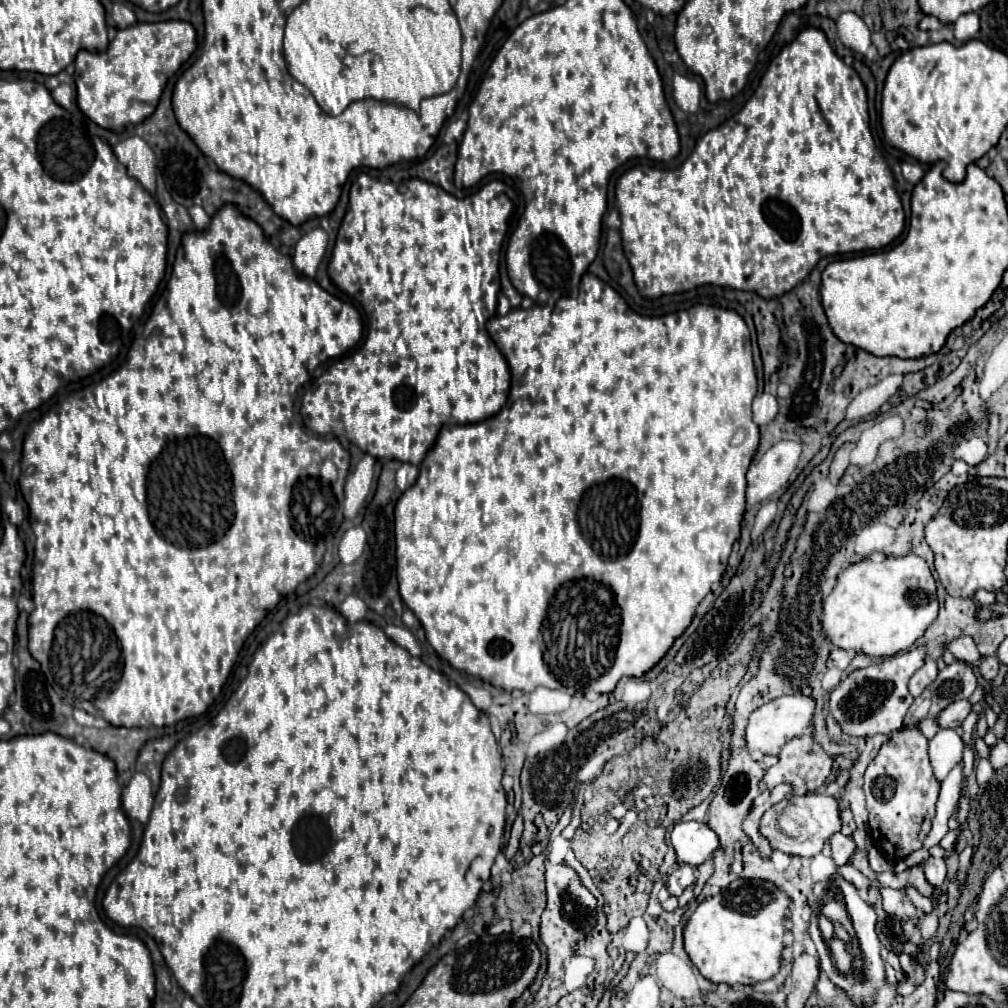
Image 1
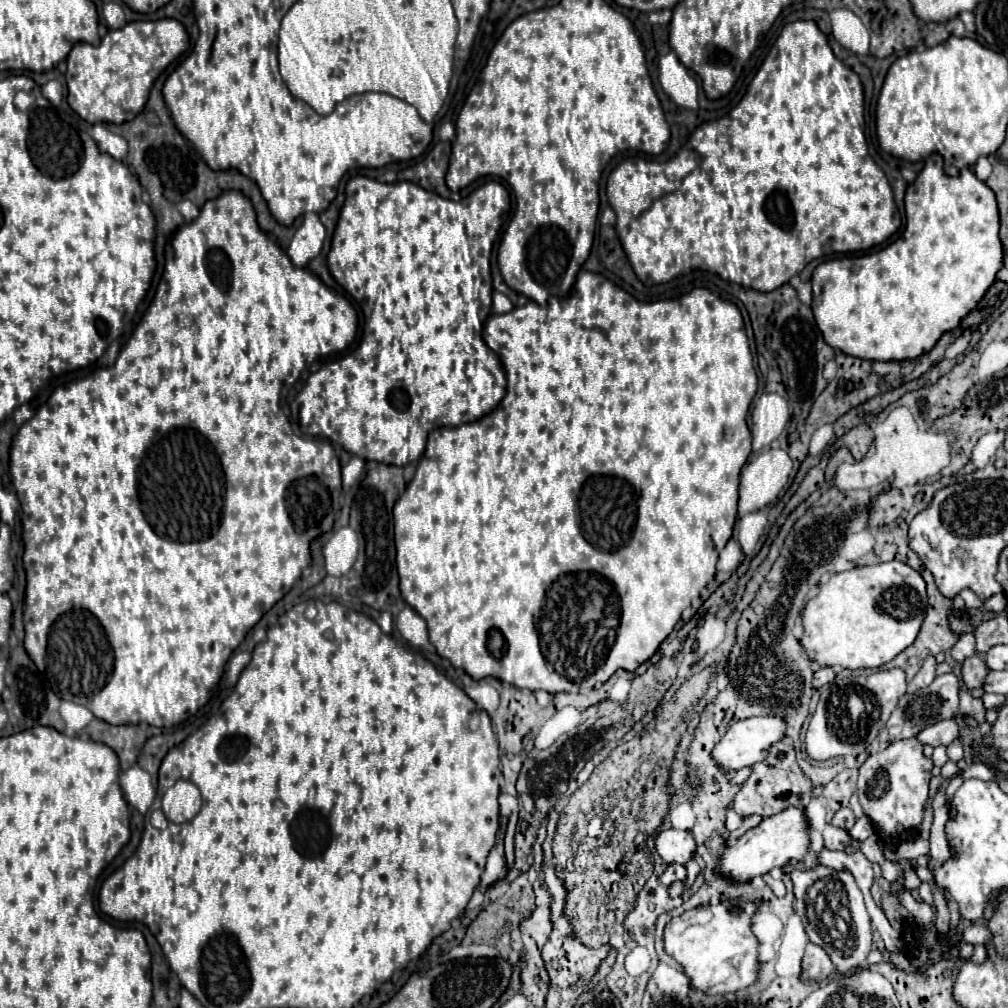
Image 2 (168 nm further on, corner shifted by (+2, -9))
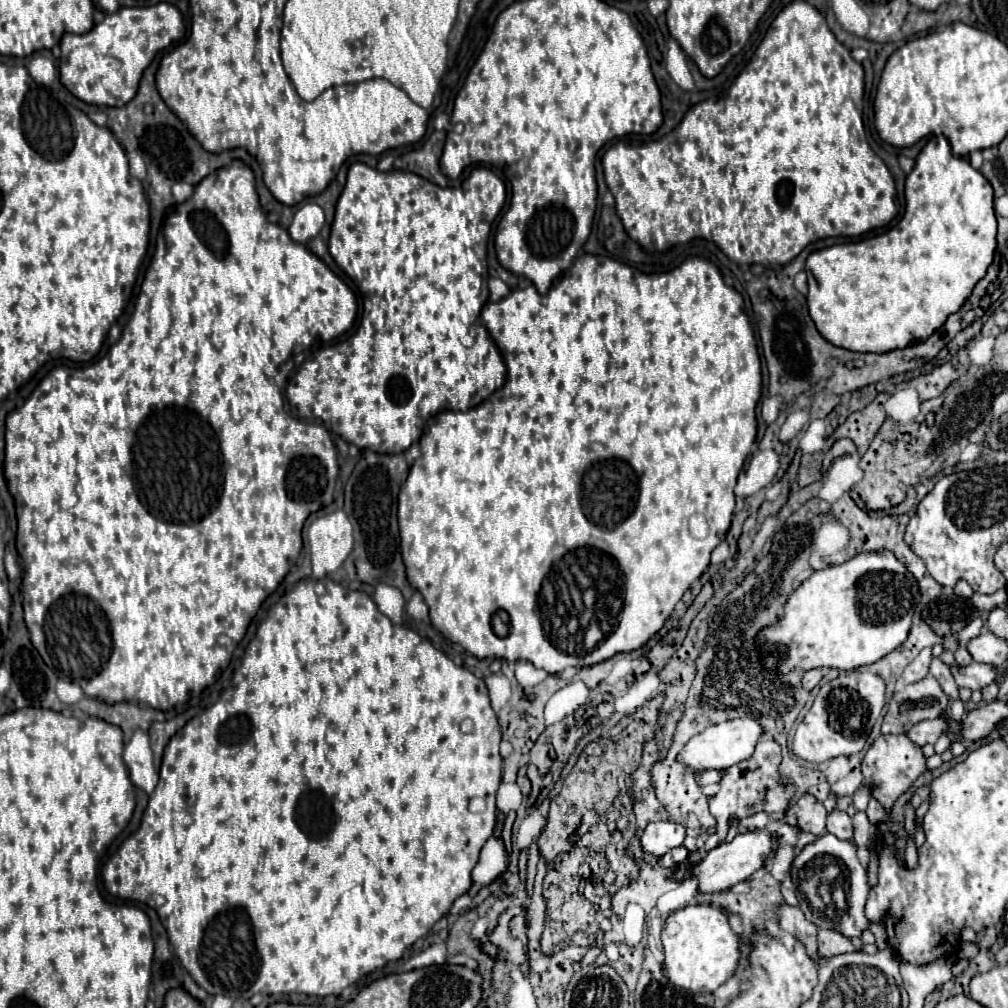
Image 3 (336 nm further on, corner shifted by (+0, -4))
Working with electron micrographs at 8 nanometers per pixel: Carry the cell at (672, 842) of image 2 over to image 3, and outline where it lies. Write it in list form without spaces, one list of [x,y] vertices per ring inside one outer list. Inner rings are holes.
[[[656,821],[656,823],[648,823],[644,833],[642,833],[642,849],[644,853],[662,857],[666,851],[680,847],[684,843],[684,827],[674,823],[674,821]]]

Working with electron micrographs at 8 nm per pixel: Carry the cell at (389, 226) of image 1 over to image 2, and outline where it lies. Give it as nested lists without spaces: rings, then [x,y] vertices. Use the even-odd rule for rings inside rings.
[[[354,176],[346,184],[346,202],[340,212],[340,220],[332,238],[332,250],[327,255],[327,264],[334,280],[358,302],[364,314],[364,330],[360,340],[360,360],[358,360],[358,348],[350,352],[348,356],[340,360],[332,360],[324,364],[318,372],[314,372],[302,392],[296,396],[300,402],[300,430],[304,436],[324,436],[332,442],[340,442],[350,454],[360,456],[364,460],[376,460],[382,464],[394,464],[394,466],[406,466],[412,464],[410,460],[420,460],[424,454],[426,436],[432,428],[438,426],[458,426],[462,422],[470,422],[474,418],[480,418],[494,410],[506,392],[506,374],[502,370],[502,364],[498,356],[484,344],[482,340],[482,328],[484,320],[490,316],[492,308],[492,276],[490,276],[490,252],[499,238],[500,228],[503,228],[504,216],[510,211],[510,194],[500,182],[486,182],[478,190],[474,190],[470,196],[455,202],[438,196],[436,192],[428,192],[420,188],[414,182],[394,182],[394,184],[380,184],[376,180],[370,180],[366,176]]]

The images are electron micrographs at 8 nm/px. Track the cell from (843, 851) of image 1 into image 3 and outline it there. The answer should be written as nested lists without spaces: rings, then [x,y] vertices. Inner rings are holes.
[[[832,809],[828,813],[828,831],[834,833],[838,839],[846,839],[846,841],[853,841],[852,818],[844,811]]]

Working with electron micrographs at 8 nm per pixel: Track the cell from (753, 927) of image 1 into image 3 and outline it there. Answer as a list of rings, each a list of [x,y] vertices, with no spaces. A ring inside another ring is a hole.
[[[688,905],[666,919],[662,929],[664,975],[676,987],[690,993],[712,993],[736,971],[740,949],[724,913],[712,905]]]

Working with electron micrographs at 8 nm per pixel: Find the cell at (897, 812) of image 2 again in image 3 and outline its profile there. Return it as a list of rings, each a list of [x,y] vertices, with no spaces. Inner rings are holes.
[[[880,735],[872,747],[868,749],[864,761],[862,761],[862,773],[864,783],[876,783],[878,789],[872,791],[872,797],[880,801],[886,813],[890,813],[890,807],[894,801],[910,789],[910,785],[926,771],[926,759],[922,755],[922,749],[914,745],[906,735]]]

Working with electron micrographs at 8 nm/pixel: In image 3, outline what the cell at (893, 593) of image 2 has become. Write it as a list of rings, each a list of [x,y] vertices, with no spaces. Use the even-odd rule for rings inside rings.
[[[890,551],[858,553],[850,561],[844,561],[840,565],[830,565],[822,571],[814,571],[790,595],[782,619],[778,619],[778,623],[770,627],[764,627],[762,635],[758,635],[758,649],[762,651],[762,667],[770,671],[788,673],[792,669],[806,671],[814,667],[852,671],[862,665],[870,665],[906,641],[910,633],[912,613],[918,601],[920,601],[920,589],[914,575],[910,575],[910,571]]]

